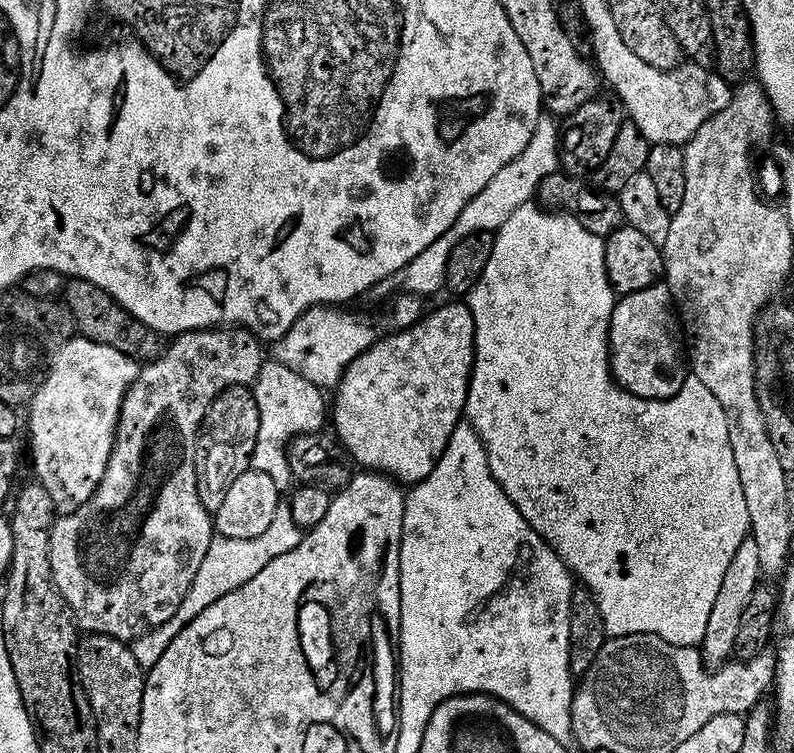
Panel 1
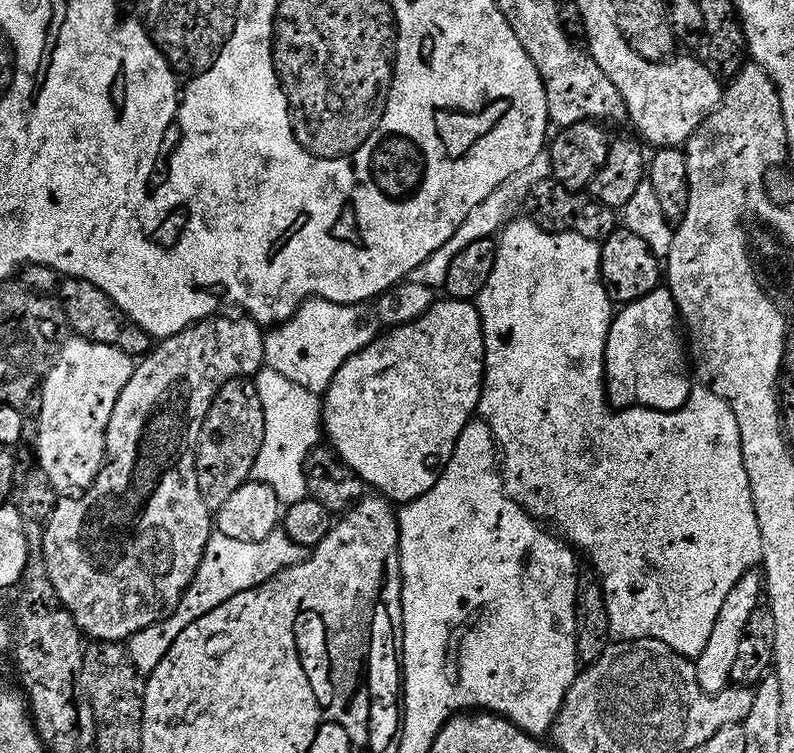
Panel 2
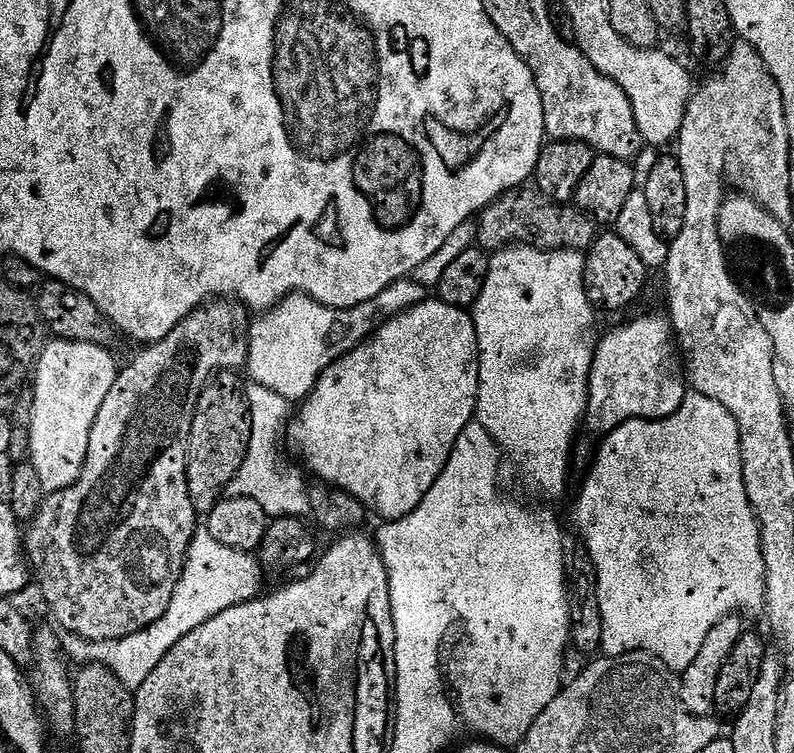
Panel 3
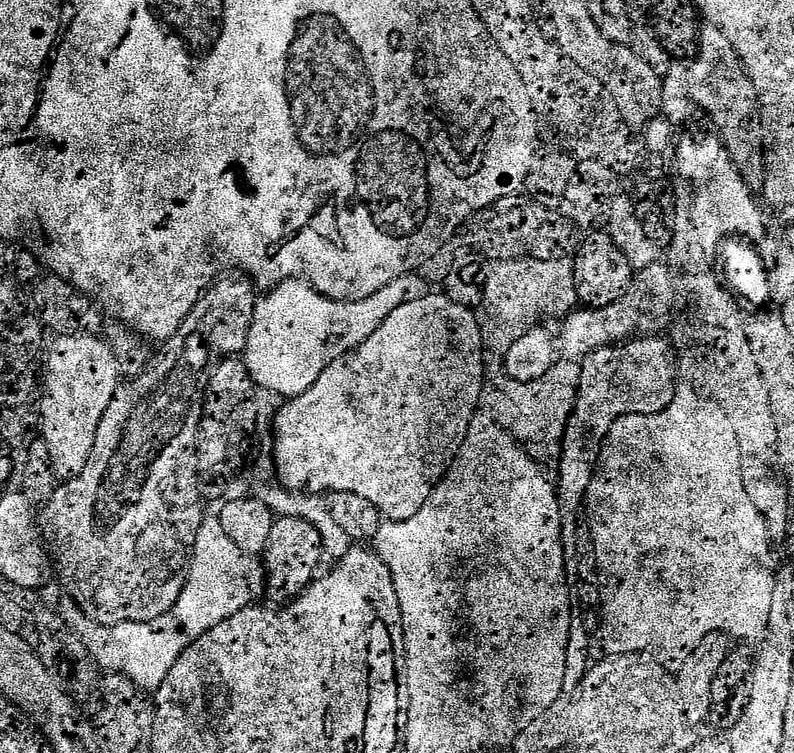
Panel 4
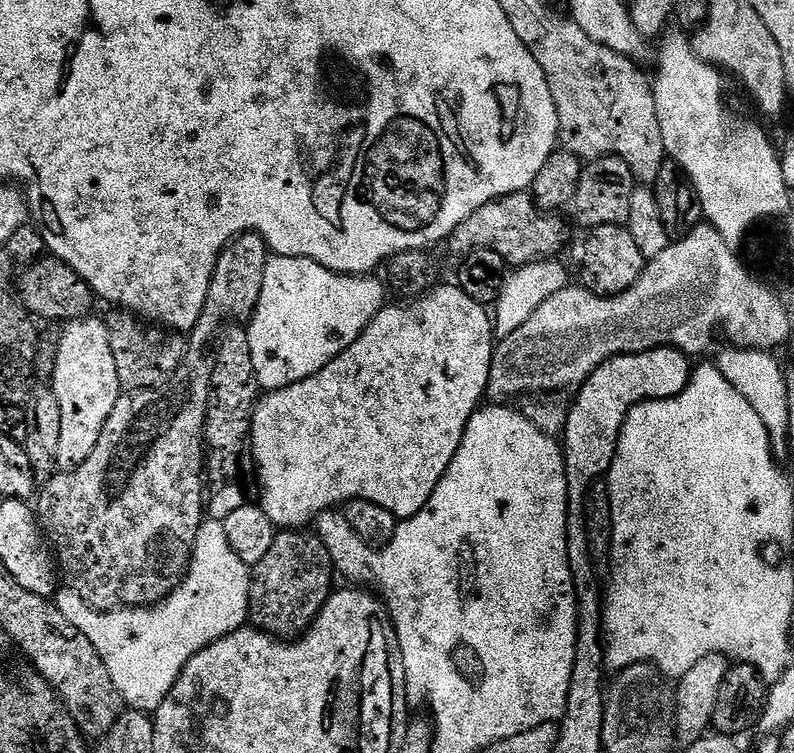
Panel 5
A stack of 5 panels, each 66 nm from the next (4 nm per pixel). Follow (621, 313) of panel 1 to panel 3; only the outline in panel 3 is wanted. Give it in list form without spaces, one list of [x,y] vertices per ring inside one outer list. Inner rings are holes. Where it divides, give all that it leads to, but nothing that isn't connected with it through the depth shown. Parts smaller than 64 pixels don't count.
[[[662,314],[638,316],[603,335],[597,343],[588,380],[587,413],[590,420],[598,421],[604,434],[628,420],[673,416],[684,404],[688,395],[684,364],[671,319]]]

